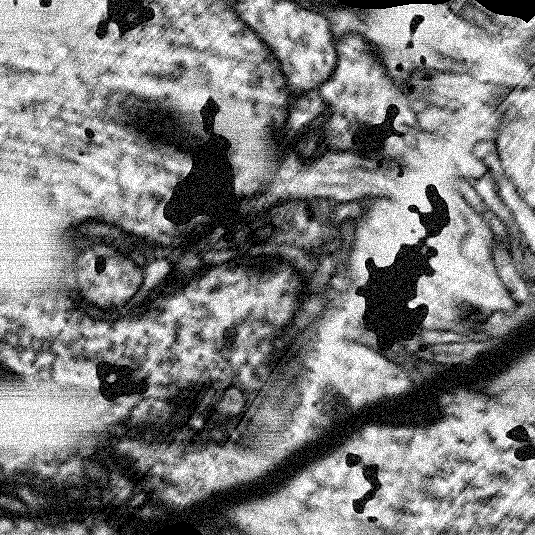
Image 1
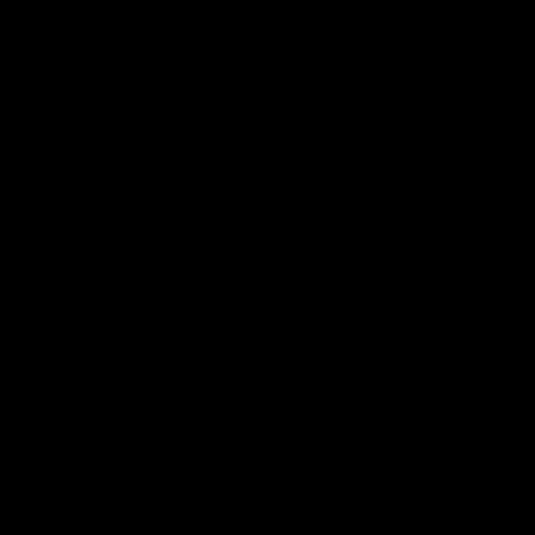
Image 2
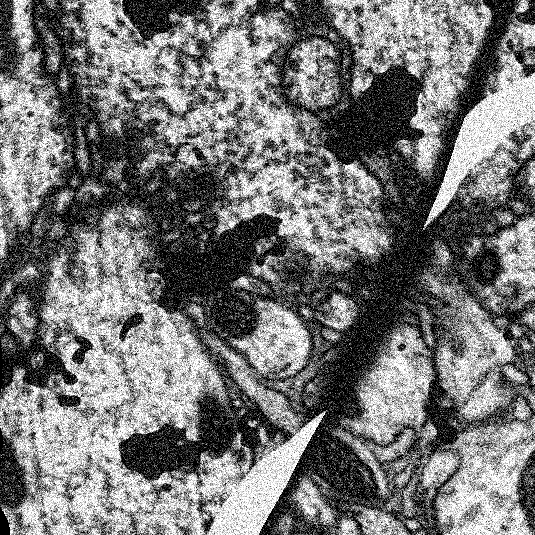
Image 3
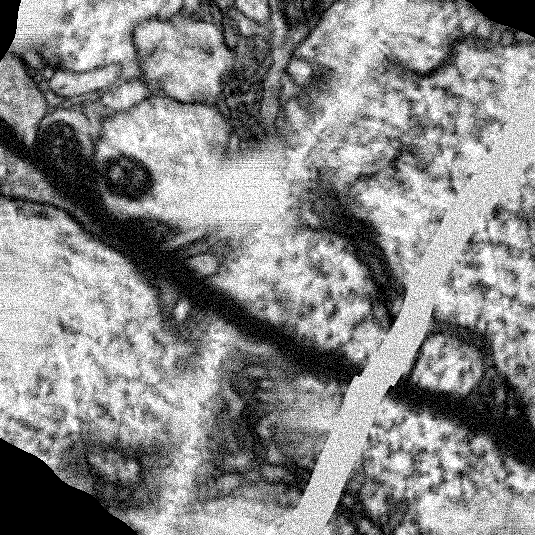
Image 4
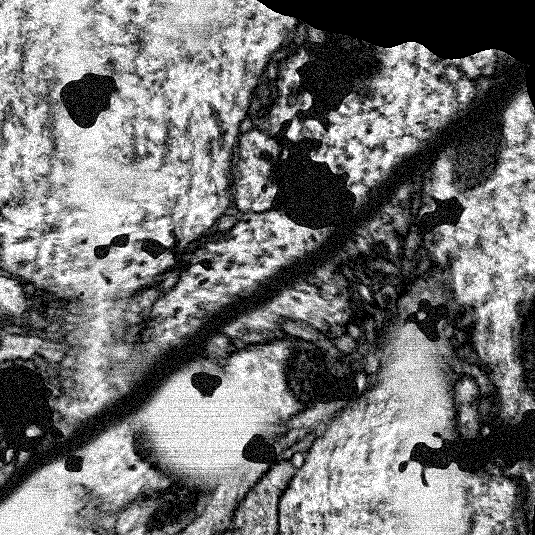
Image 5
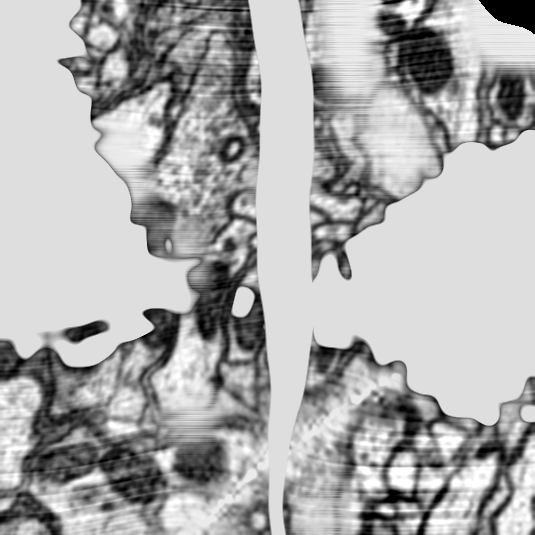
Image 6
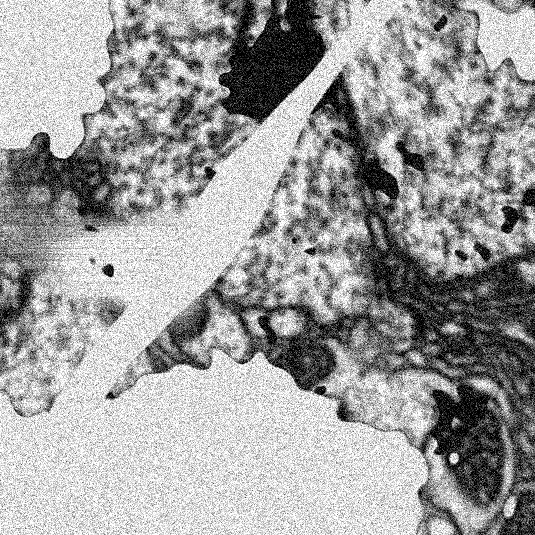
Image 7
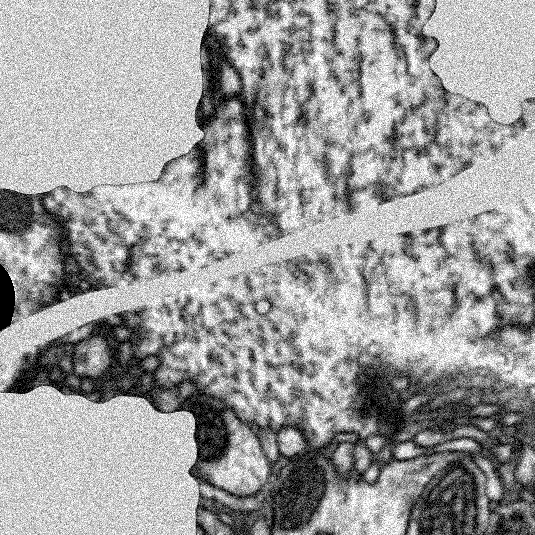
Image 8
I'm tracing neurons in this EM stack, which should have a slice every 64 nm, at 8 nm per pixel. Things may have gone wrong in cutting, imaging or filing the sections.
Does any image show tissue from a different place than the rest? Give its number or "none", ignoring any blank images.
6

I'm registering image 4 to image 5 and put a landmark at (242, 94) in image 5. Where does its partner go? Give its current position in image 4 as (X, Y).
(513, 374)

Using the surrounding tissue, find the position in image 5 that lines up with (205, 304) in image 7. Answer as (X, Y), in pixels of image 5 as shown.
(288, 358)

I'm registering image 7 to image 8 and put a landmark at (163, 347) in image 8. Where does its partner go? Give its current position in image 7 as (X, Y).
(124, 212)

